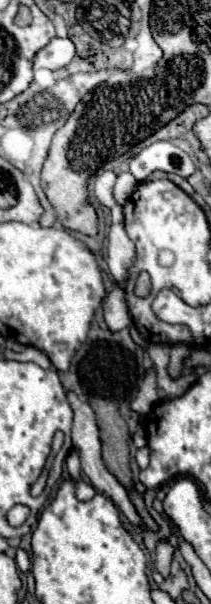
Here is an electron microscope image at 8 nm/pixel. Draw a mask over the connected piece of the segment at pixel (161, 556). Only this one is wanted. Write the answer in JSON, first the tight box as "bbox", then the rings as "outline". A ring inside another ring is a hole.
{"bbox":[154,542,174,578],"outline":[[[160,542],[158,544],[158,548],[156,548],[156,560],[154,560],[154,564],[156,564],[156,570],[166,578],[166,574],[168,574],[168,566],[170,566],[170,562],[172,562],[172,552],[174,552],[174,548],[168,544],[168,542]]]}

